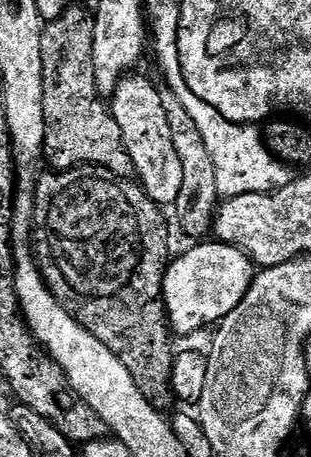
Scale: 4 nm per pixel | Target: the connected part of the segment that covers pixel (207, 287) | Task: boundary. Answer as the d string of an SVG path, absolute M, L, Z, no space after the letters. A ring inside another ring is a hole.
M200 241L184 254L177 254L164 274L162 302L168 312L173 332L188 335L199 327L211 328L227 317L250 289L254 264L244 252L228 243Z

